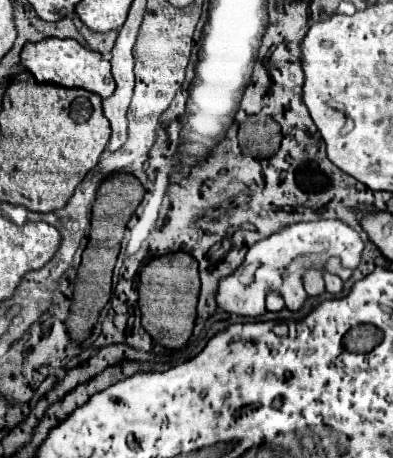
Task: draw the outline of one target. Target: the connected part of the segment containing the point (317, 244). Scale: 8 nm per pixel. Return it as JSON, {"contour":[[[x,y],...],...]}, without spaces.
{"contour":[[[316,220],[316,222],[292,224],[286,230],[254,244],[248,250],[240,270],[220,282],[216,296],[218,306],[230,314],[256,318],[266,312],[264,296],[260,296],[260,292],[276,288],[284,296],[286,308],[290,312],[300,312],[304,300],[308,298],[308,294],[302,288],[302,278],[300,278],[302,272],[308,268],[322,268],[322,262],[332,256],[338,256],[346,268],[358,268],[364,246],[366,244],[362,236],[340,220]]]}

